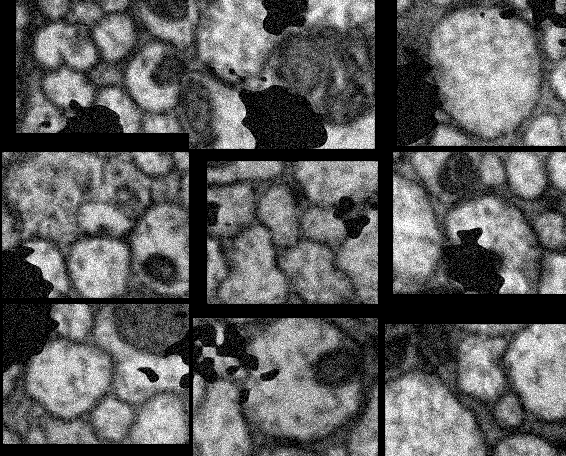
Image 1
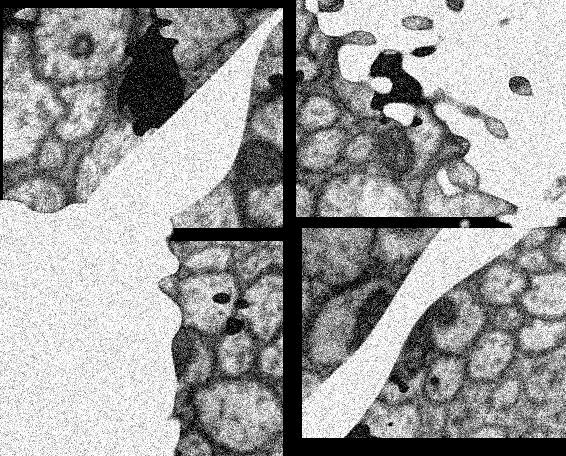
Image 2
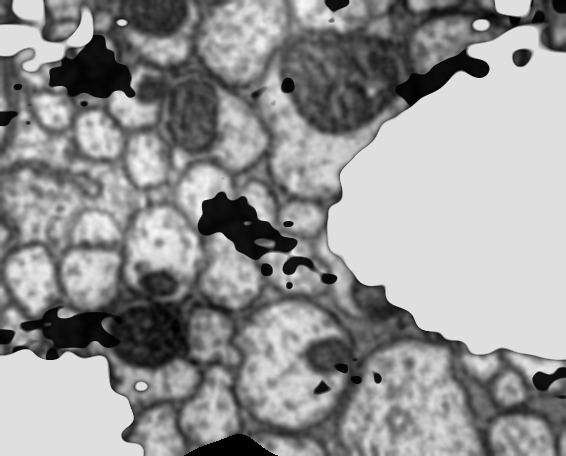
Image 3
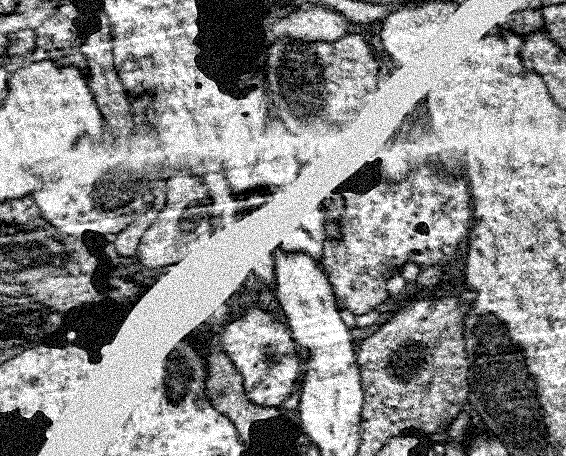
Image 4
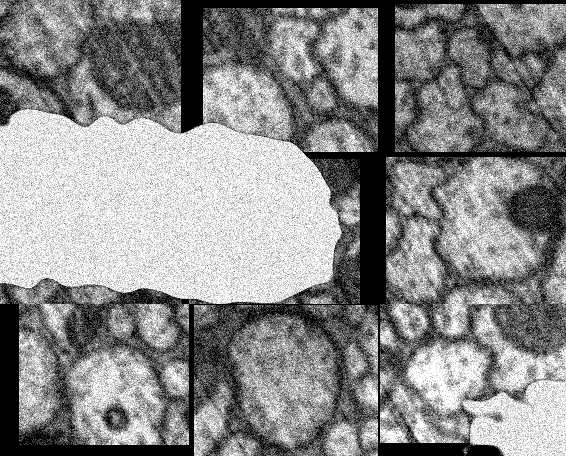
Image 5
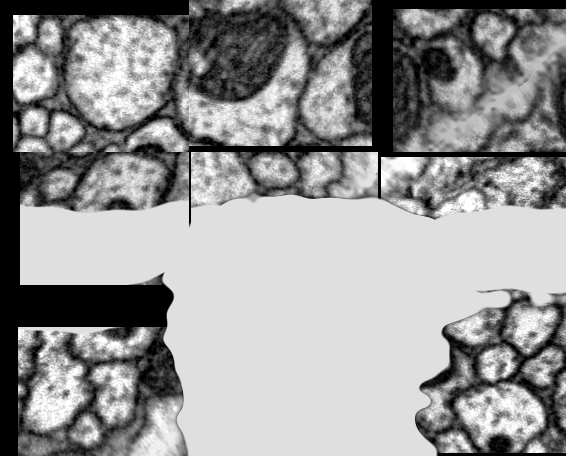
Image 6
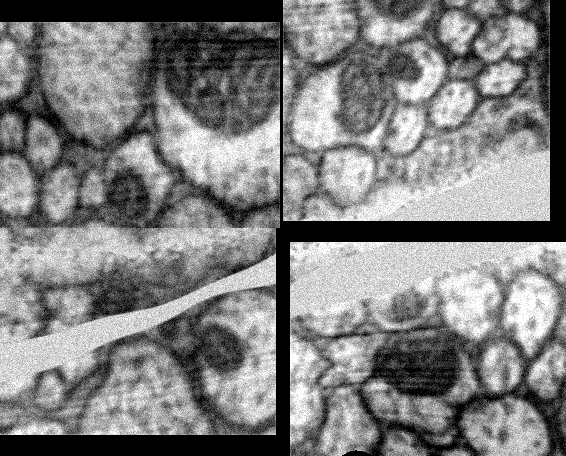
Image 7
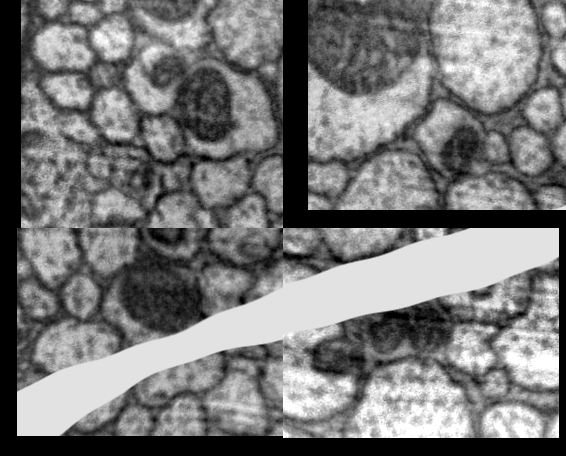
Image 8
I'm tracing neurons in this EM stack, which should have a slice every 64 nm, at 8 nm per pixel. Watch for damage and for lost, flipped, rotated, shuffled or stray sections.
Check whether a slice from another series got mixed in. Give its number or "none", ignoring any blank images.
4

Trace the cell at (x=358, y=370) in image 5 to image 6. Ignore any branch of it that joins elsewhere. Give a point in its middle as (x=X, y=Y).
(x=49, y=42)

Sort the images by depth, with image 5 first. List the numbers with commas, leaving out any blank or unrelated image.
5, 2, 8, 1, 7, 6, 3

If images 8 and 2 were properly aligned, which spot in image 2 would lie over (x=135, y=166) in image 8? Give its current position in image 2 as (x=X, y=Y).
(x=470, y=404)

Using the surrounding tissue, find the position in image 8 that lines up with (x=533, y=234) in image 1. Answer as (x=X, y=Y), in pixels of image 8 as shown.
(x=533, y=205)

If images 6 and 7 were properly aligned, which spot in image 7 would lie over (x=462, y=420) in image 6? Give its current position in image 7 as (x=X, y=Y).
(x=467, y=438)

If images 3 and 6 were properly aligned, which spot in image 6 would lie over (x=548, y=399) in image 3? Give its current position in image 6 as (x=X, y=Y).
(x=44, y=437)

